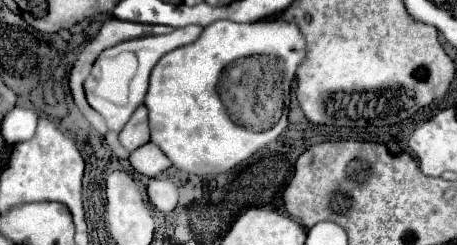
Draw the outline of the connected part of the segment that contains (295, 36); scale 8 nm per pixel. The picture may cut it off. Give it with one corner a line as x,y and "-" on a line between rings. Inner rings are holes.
217,21
205,27
195,43
173,49
173,53
163,55
153,67
145,97
151,143
169,157
173,167
193,175
219,175
231,171
243,159
275,141
287,127
285,121
277,121
269,133
249,133
247,129
237,129
237,125
229,121
221,101
217,101
217,73
221,73
229,61
249,57
249,53
273,53
273,57
285,57
285,69
297,69
305,57
305,39
295,23

